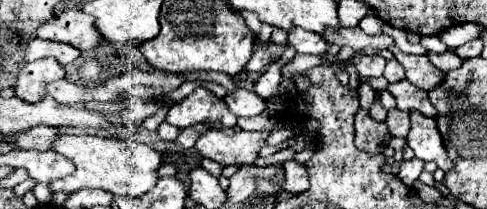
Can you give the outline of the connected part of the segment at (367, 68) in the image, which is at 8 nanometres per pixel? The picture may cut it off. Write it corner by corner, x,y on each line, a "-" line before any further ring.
370,55
370,57
354,57
352,63
356,65
360,79
364,79
364,77
380,77
384,71
386,59
380,55

